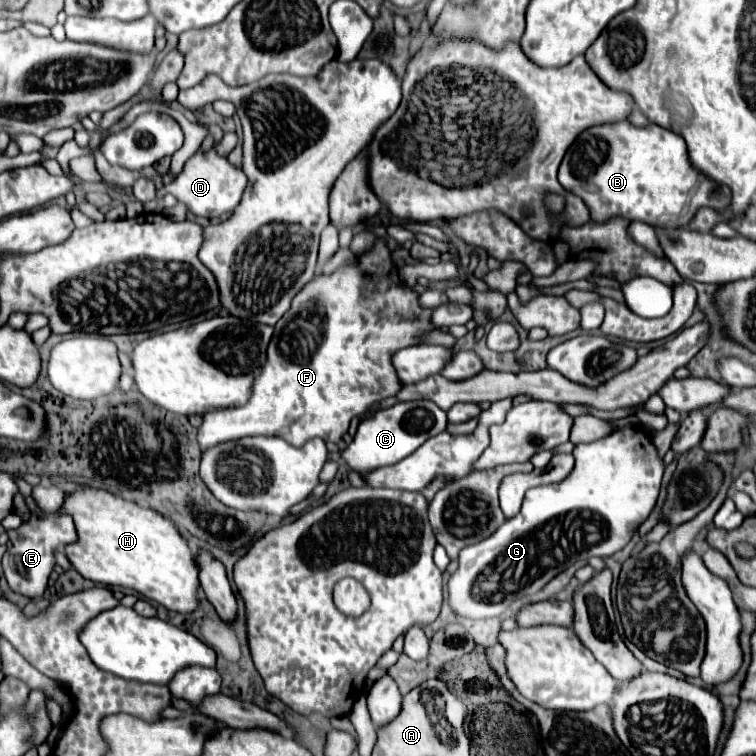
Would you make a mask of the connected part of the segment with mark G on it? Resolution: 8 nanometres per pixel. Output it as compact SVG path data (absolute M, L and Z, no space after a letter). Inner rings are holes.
M624 426L622 430L614 430L612 434L600 440L588 444L576 444L574 452L576 452L576 466L572 470L572 476L568 476L568 480L528 490L522 510L514 518L506 520L492 536L472 546L466 546L460 552L458 558L460 566L450 576L448 582L450 606L456 614L466 618L502 616L504 610L508 610L514 600L540 592L552 578L556 578L568 566L578 564L578 558L580 560L588 560L592 556L606 558L622 550L630 542L634 530L638 530L638 526L650 516L660 494L664 464L656 454L650 434L644 432L642 426Z

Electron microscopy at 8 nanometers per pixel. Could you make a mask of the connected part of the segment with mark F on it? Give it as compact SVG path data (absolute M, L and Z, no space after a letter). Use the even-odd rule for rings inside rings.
M382 240L360 256L356 264L340 268L332 276L314 278L304 286L304 292L296 294L284 320L274 326L274 336L266 350L266 364L252 384L250 400L244 406L214 410L204 416L198 428L200 450L204 452L216 444L246 436L280 436L292 446L302 446L310 438L322 438L344 446L342 436L350 420L366 412L374 402L394 396L400 390L402 382L390 364L392 352L418 344L418 336L434 328L430 324L430 312L430 308L420 308L418 294L402 284Z

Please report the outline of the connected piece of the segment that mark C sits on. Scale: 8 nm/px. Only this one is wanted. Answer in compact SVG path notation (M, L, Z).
M428 400L398 402L398 404L394 404L386 410L380 410L376 414L372 414L370 418L362 420L354 440L342 452L342 458L354 472L358 472L360 476L366 476L372 470L396 464L402 458L410 456L428 438L446 430L446 424L448 424L446 422L446 412L442 412L434 402L428 402Z

